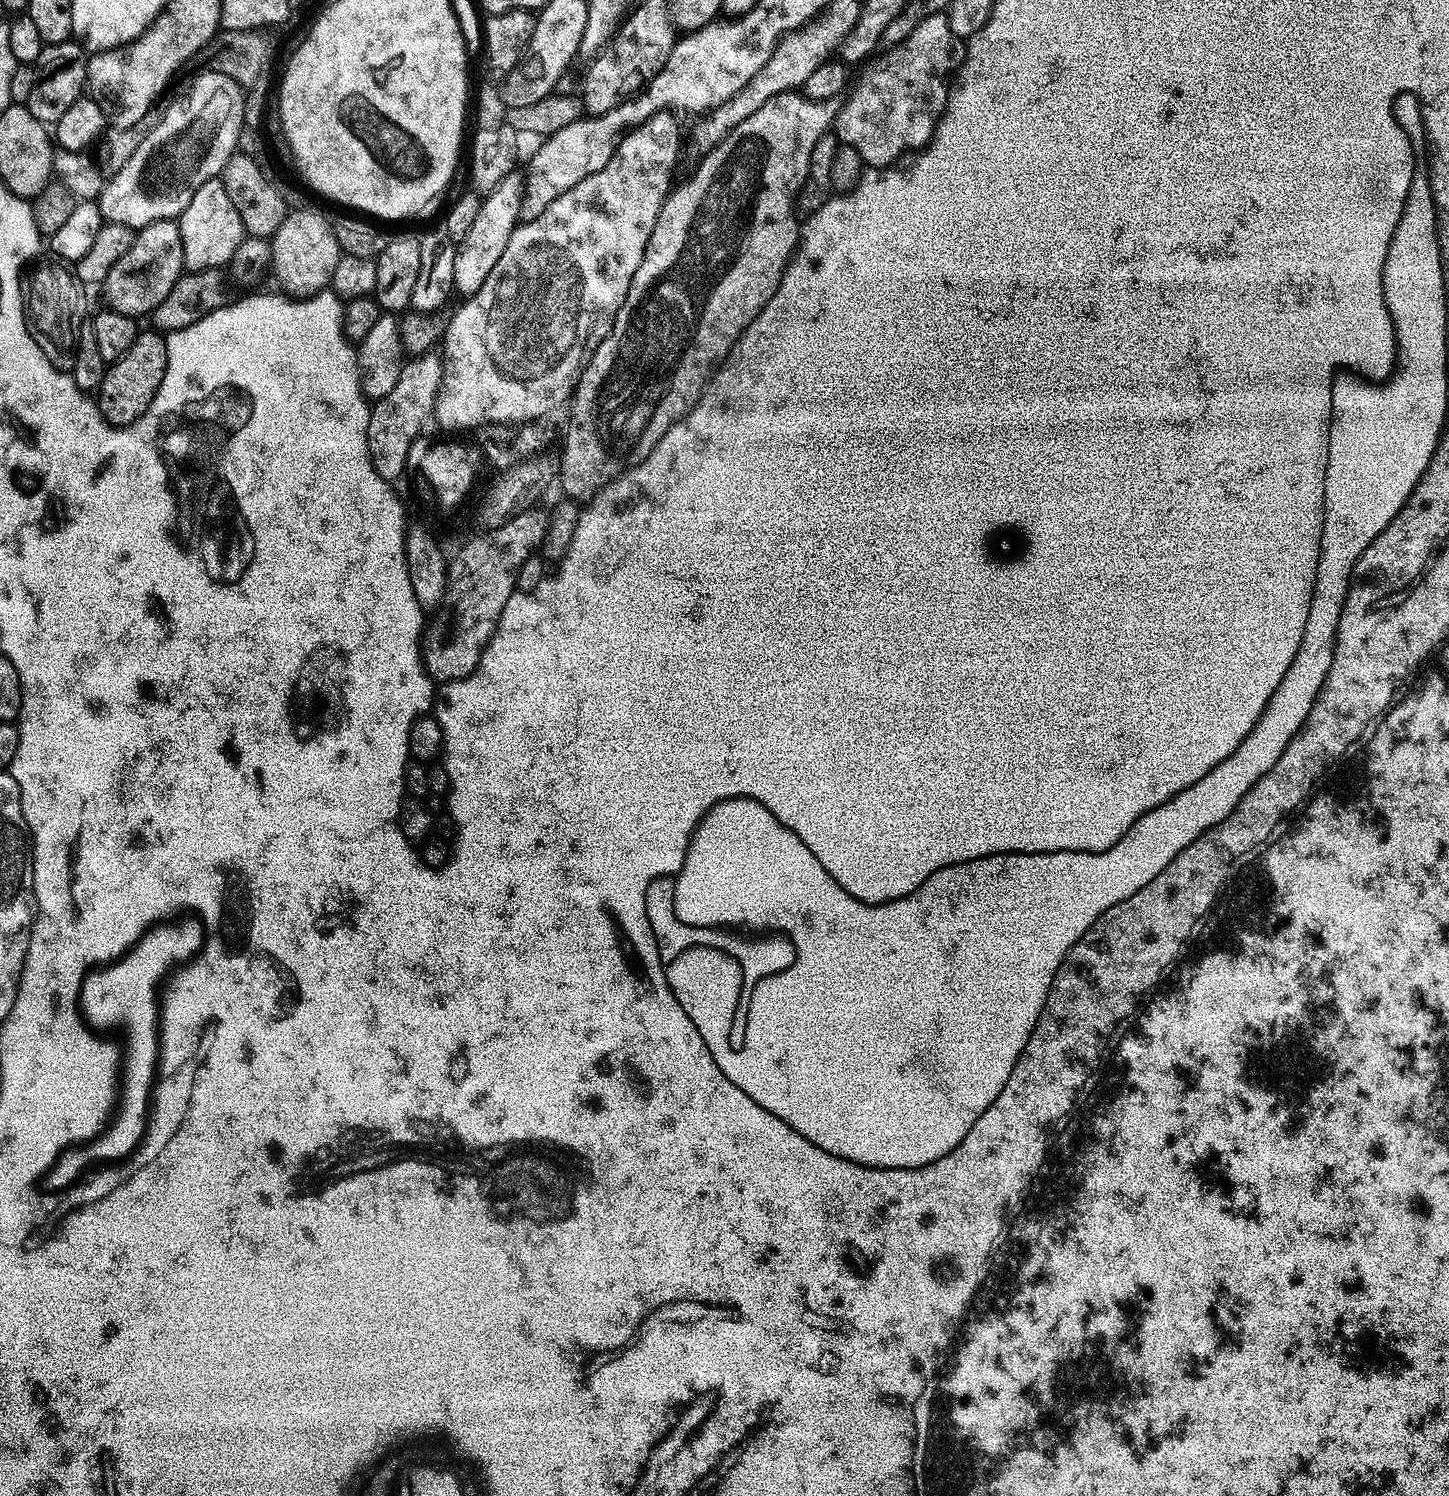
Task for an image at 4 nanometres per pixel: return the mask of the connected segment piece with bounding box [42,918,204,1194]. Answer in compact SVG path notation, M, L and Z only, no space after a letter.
M184 918L179 922L165 922L149 928L135 946L128 949L119 960L113 960L111 964L93 970L84 977L80 987L80 1011L84 1019L96 1030L116 1028L119 1024L124 1027L122 1083L118 1088L118 1103L107 1128L87 1144L73 1146L60 1153L56 1163L48 1169L42 1184L45 1184L43 1187L49 1193L71 1189L73 1184L81 1183L97 1166L111 1166L123 1162L140 1147L144 1132L148 1129L152 1094L160 1063L162 996L158 989L165 983L169 973L199 957L203 950L204 926L199 919Z

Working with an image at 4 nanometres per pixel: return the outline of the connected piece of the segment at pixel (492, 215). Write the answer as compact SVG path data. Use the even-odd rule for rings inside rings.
M519 171L511 172L481 199L478 215L474 218L470 230L466 230L466 238L462 238L456 244L452 285L457 293L461 292L461 297L467 298L482 290L482 282L486 282L486 274L494 270L502 250L506 250L506 242L510 242L510 234L514 234L516 225L521 223L520 211L524 186L525 177Z

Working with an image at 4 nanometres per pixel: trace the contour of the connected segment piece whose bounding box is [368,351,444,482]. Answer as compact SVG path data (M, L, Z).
M435 351L423 352L404 361L402 374L390 394L371 405L370 426L368 427L368 445L374 470L389 482L396 482L408 468L410 446L421 439L424 423L433 419L436 411L438 390L442 386L444 361Z

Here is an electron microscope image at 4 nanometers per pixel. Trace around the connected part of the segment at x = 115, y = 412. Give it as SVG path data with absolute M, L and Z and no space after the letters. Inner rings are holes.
M137 331L134 342L122 358L111 361L104 369L104 377L99 388L95 389L94 399L100 408L100 414L108 425L114 428L130 426L154 402L154 394L158 394L158 386L162 386L162 378L166 374L166 339L159 331Z

